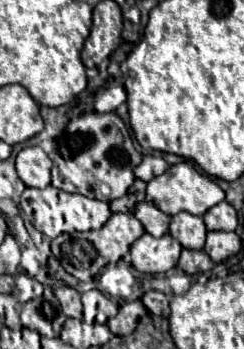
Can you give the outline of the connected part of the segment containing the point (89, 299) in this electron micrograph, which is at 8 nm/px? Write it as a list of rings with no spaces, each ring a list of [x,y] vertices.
[[[97,289],[83,293],[81,301],[83,301],[83,321],[89,325],[105,324],[118,313],[118,305]]]

